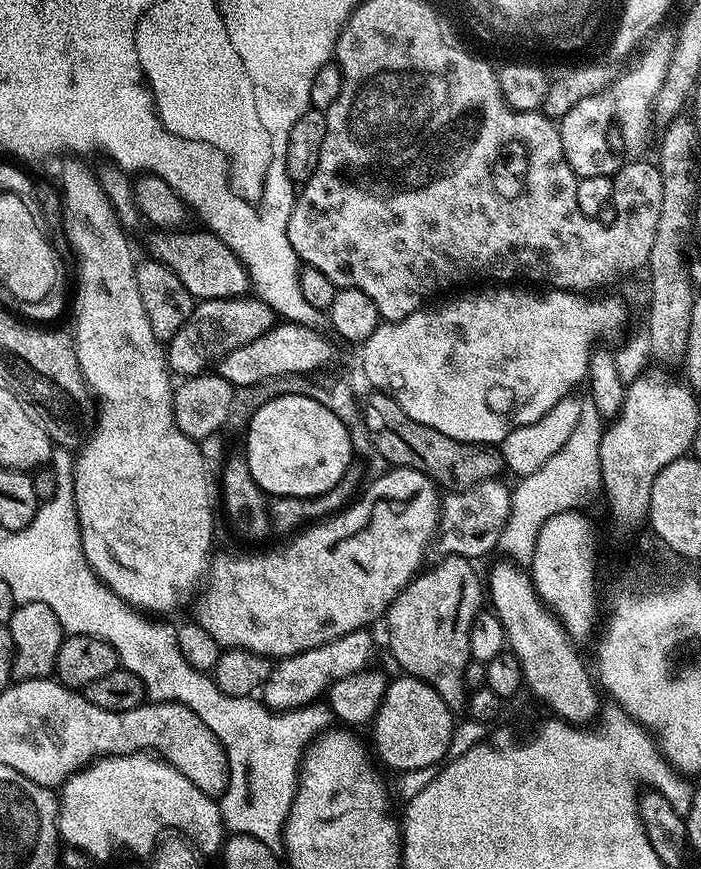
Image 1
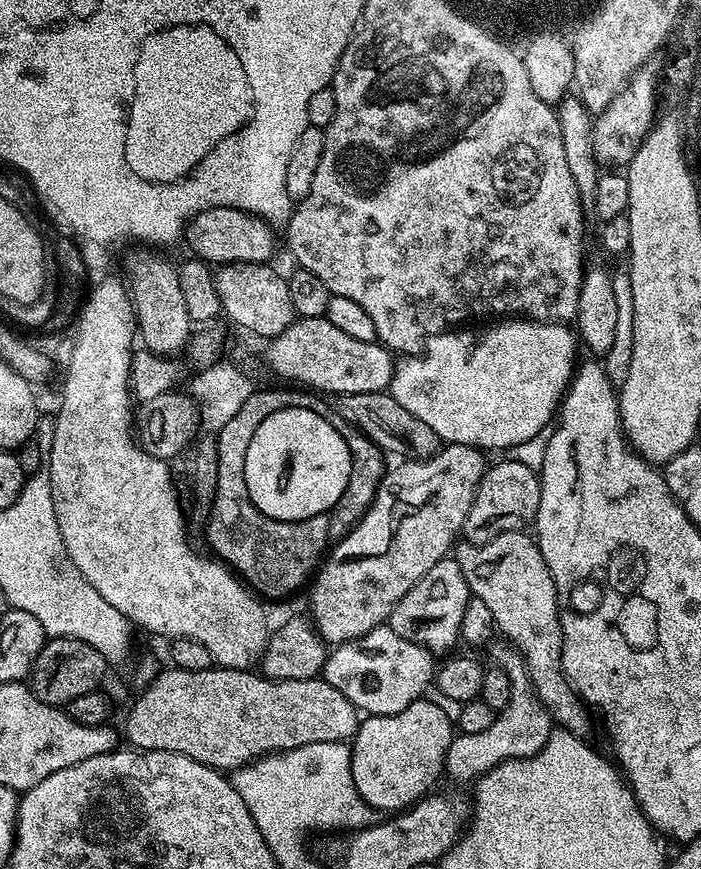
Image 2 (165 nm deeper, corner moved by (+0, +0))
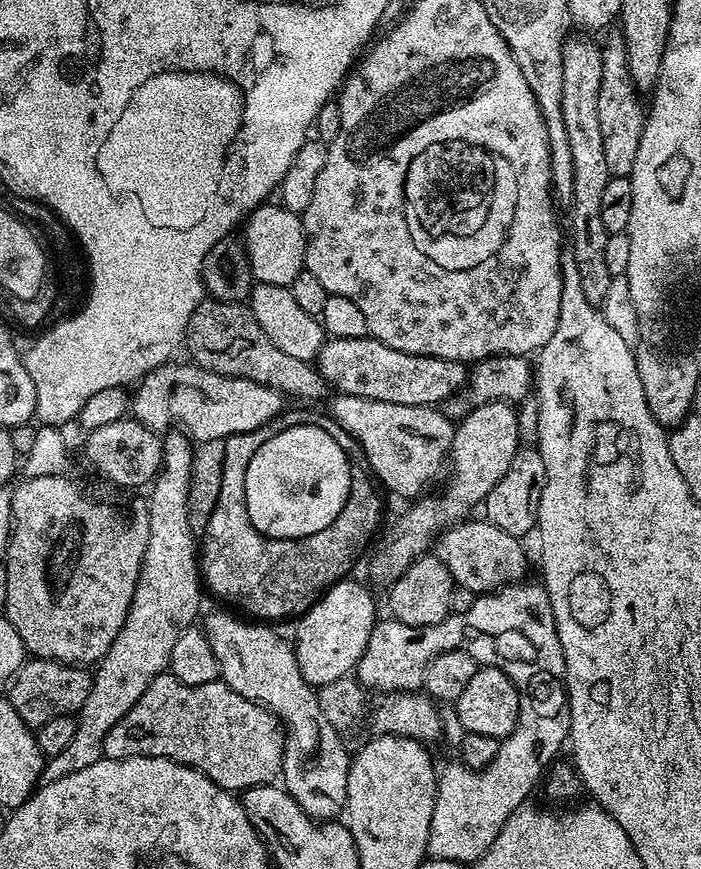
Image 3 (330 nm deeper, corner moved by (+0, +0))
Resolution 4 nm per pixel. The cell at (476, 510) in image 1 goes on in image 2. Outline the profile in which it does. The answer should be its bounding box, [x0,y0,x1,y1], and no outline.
[462,458,540,544]

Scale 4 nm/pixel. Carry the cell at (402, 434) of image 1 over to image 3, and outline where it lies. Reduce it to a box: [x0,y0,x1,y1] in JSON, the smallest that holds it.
[184,299,329,402]

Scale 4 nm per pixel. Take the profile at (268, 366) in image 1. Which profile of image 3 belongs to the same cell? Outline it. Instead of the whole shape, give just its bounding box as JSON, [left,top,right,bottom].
[318,335,469,407]

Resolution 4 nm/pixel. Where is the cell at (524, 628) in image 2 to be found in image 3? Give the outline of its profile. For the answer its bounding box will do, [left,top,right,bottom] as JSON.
[434,518,528,594]

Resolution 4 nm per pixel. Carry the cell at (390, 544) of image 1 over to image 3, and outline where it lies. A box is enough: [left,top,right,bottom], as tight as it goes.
[372,400,521,586]

